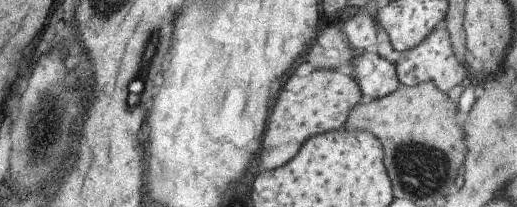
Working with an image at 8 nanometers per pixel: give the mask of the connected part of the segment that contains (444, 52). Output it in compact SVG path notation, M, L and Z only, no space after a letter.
M443 24L438 25L427 37L399 54L399 59L395 61L395 70L399 82L406 86L417 85L419 82L431 82L439 91L447 93L454 85L460 83L465 78L466 65L453 55L453 47L449 41L447 29Z

